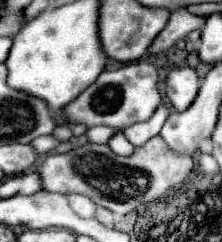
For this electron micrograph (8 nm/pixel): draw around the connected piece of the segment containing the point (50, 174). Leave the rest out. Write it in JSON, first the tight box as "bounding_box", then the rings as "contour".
{"bounding_box":[38,135,192,215],"contour":[[[160,135],[152,137],[146,145],[138,147],[130,157],[118,157],[108,145],[86,143],[74,151],[62,155],[48,155],[38,173],[44,191],[52,193],[80,193],[90,197],[96,205],[110,209],[112,213],[126,215],[140,203],[162,197],[170,187],[182,183],[192,171],[192,157],[172,151]]]}

